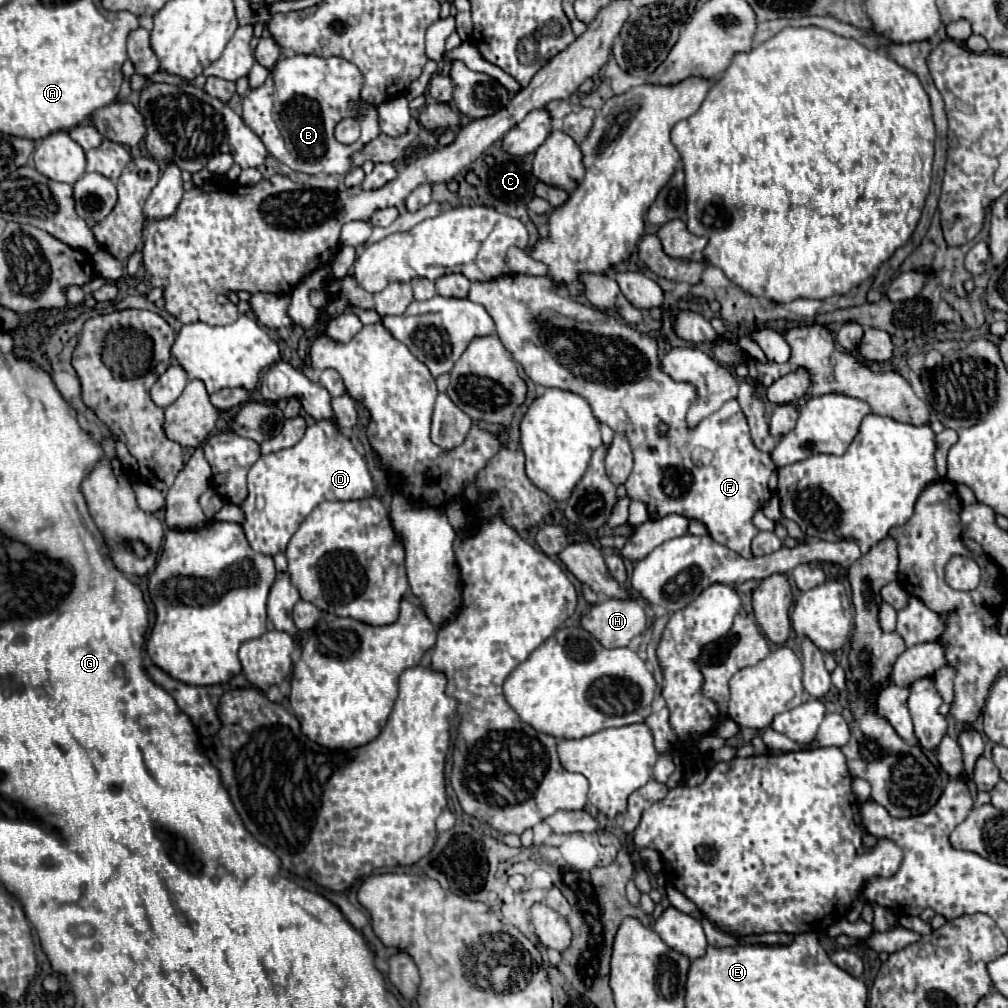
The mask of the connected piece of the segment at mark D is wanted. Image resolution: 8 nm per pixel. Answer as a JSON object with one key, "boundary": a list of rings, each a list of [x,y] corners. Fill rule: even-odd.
{"boundary":[[[318,420],[312,422],[306,428],[304,438],[286,450],[272,452],[266,456],[260,456],[260,460],[252,466],[248,472],[248,498],[242,504],[242,510],[246,514],[246,522],[242,524],[248,542],[256,552],[264,552],[268,556],[274,556],[276,552],[284,552],[292,534],[300,528],[302,520],[320,504],[326,500],[356,500],[356,498],[370,498],[374,496],[374,484],[370,478],[370,472],[366,468],[364,456],[358,452],[356,440],[346,436],[334,422],[330,420]]]}

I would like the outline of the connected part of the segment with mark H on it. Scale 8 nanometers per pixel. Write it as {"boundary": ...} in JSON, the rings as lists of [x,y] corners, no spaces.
{"boundary":[[[608,598],[594,604],[590,612],[582,616],[580,624],[606,648],[618,648],[628,646],[628,642],[646,628],[646,614],[634,598]]]}

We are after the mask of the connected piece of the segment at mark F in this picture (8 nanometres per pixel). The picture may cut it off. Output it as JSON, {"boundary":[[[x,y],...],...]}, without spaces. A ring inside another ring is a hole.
{"boundary":[[[504,274],[494,280],[474,282],[470,286],[468,298],[488,308],[488,314],[496,322],[496,334],[532,382],[546,388],[562,388],[584,396],[590,402],[594,416],[602,424],[626,436],[632,446],[634,468],[624,486],[628,490],[628,498],[640,500],[648,506],[650,518],[664,518],[668,514],[682,514],[686,518],[694,518],[708,528],[708,534],[718,544],[732,548],[744,558],[752,556],[750,542],[758,534],[758,528],[752,524],[752,516],[772,498],[775,485],[770,478],[774,474],[777,476],[778,467],[768,452],[762,452],[754,446],[746,416],[736,400],[728,400],[718,412],[700,420],[698,426],[686,428],[686,412],[696,402],[698,392],[694,384],[674,382],[666,372],[662,372],[658,358],[658,342],[646,334],[640,334],[636,328],[618,322],[614,316],[608,316],[594,308],[586,308],[582,312],[604,316],[602,322],[578,322],[562,314],[566,310],[568,314],[578,314],[578,306],[582,304],[572,302],[562,292],[556,292],[554,284],[544,276],[538,278],[526,274]],[[660,424],[668,426],[666,434],[660,434]]]}

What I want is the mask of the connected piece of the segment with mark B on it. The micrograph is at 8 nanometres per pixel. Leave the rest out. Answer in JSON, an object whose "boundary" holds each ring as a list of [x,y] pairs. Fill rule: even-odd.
{"boundary":[[[302,54],[282,58],[276,62],[274,70],[270,70],[268,80],[244,96],[242,120],[260,136],[276,160],[293,170],[300,170],[306,186],[338,190],[343,184],[344,174],[352,166],[350,154],[380,134],[376,108],[360,98],[362,82],[364,80],[358,66],[344,58],[320,58]],[[344,118],[364,118],[364,132],[352,146],[344,146],[334,138],[334,126]],[[276,124],[280,124],[280,130]],[[280,132],[284,132],[284,138]],[[284,140],[288,140],[288,148]]]}

